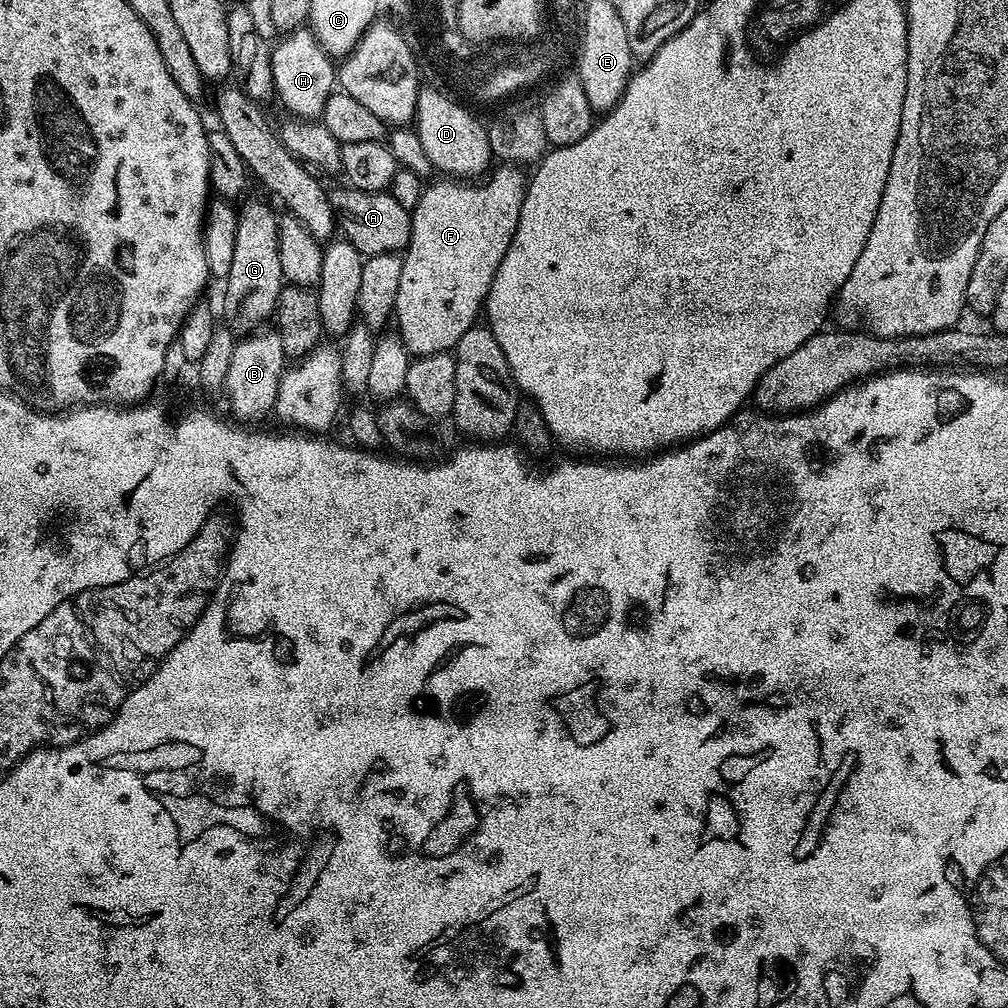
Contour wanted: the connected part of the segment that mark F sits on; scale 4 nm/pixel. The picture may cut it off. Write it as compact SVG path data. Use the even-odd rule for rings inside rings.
M507 162L501 163L496 167L493 167L487 175L477 179L475 182L469 182L464 178L433 179L431 183L423 189L421 197L418 198L416 208L411 209L412 229L410 230L406 251L402 256L402 278L398 282L398 298L396 299L394 324L400 327L397 328L398 335L404 339L404 344L413 357L429 356L435 352L452 352L456 344L462 338L462 334L466 334L466 330L470 330L477 323L476 315L478 315L479 312L481 315L482 309L485 307L488 299L488 291L494 282L494 274L498 270L498 266L502 262L502 258L506 254L506 250L510 246L510 242L516 233L518 218L522 210L522 202L524 201L524 189L526 187L526 172L523 167Z

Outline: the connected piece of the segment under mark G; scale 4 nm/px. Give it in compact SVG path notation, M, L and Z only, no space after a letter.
M247 197L237 209L238 229L234 240L233 261L230 264L230 272L223 281L222 308L225 316L230 318L229 327L238 334L251 333L263 325L260 324L263 320L269 321L273 317L285 281L279 256L278 216L266 203L256 198L249 198Z

